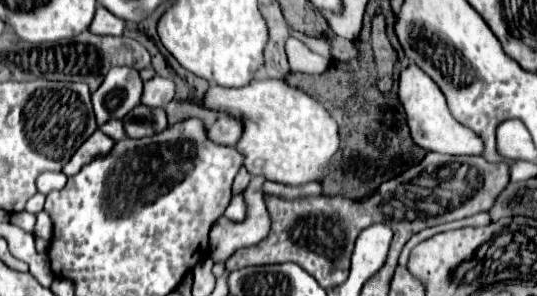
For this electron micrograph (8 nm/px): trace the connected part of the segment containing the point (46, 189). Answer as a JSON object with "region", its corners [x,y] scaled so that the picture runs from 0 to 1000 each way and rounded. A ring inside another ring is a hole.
{"region":[[[80,581],[69,601],[69,642],[76,655],[91,655],[95,642],[114,642],[125,615],[125,595],[117,581]]]}

